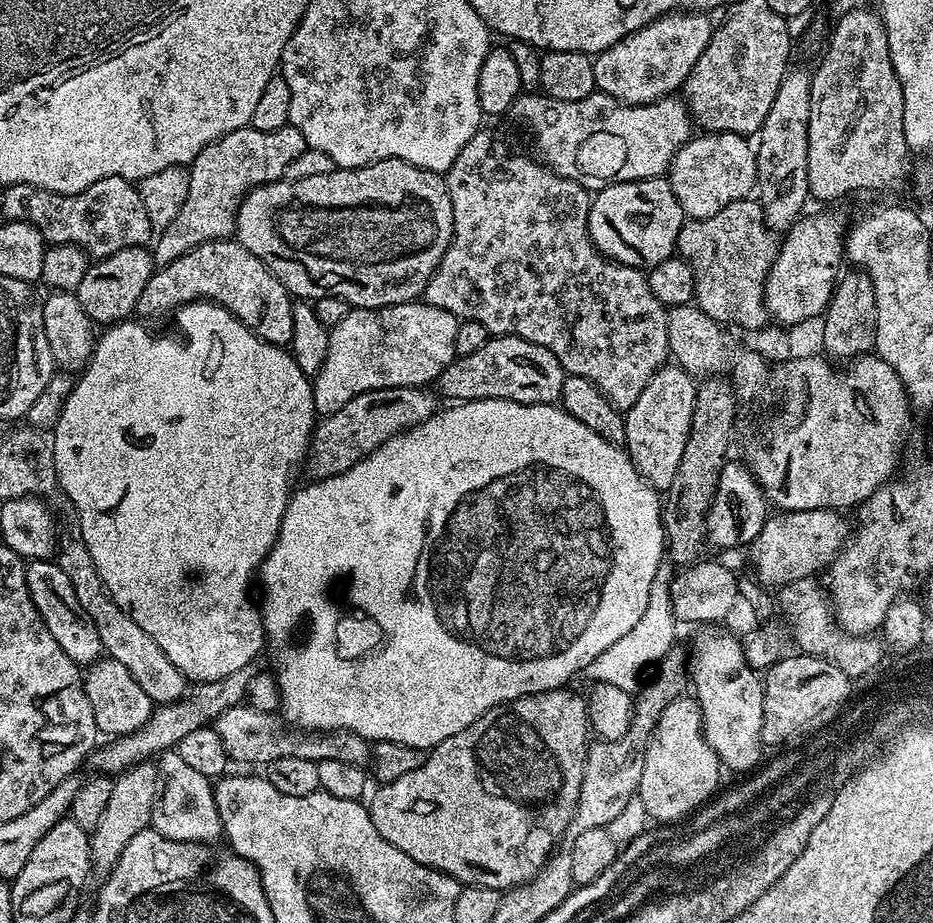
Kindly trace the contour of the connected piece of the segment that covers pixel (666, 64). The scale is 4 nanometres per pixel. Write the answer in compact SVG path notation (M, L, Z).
M700 10L670 12L634 30L634 34L622 38L614 46L595 53L592 65L594 66L596 91L606 93L619 104L654 104L657 100L664 99L665 96L679 93L684 87L687 76L694 68L694 64L710 42L714 31L713 22L711 24L704 16L707 15Z

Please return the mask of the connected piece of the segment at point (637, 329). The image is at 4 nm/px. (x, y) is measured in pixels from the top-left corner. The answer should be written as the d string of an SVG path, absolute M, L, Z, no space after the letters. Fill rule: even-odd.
M481 130L462 146L458 158L448 167L446 173L448 181L448 193L450 194L450 206L454 214L454 226L452 227L452 241L448 244L446 254L442 262L436 268L436 273L430 278L430 282L424 287L423 303L430 306L438 306L438 310L447 310L454 314L457 321L477 320L486 326L486 330L492 336L517 336L526 342L534 342L538 346L546 346L554 358L564 367L565 373L578 378L586 378L606 394L606 398L619 412L626 413L634 402L642 395L642 390L654 378L659 368L669 363L668 339L666 338L666 322L668 321L668 308L654 294L648 285L648 277L641 269L631 268L625 264L619 264L616 260L609 260L607 256L600 255L599 250L592 245L592 239L588 233L588 215L592 205L593 193L584 188L578 182L570 178L562 178L551 168L545 166L539 159L531 160L528 156L519 156L516 152L508 152L508 148L500 140L495 140L487 130Z

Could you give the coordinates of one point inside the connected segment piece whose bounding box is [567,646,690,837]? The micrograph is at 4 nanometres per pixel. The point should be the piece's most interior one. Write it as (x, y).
(612, 775)

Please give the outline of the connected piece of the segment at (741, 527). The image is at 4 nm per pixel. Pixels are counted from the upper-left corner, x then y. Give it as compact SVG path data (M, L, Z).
M735 458L729 459L722 466L722 474L718 474L716 493L706 518L704 534L709 545L716 548L736 548L740 543L751 545L762 526L768 521L770 505L762 495L762 489L756 483L756 477L748 471L743 463Z

